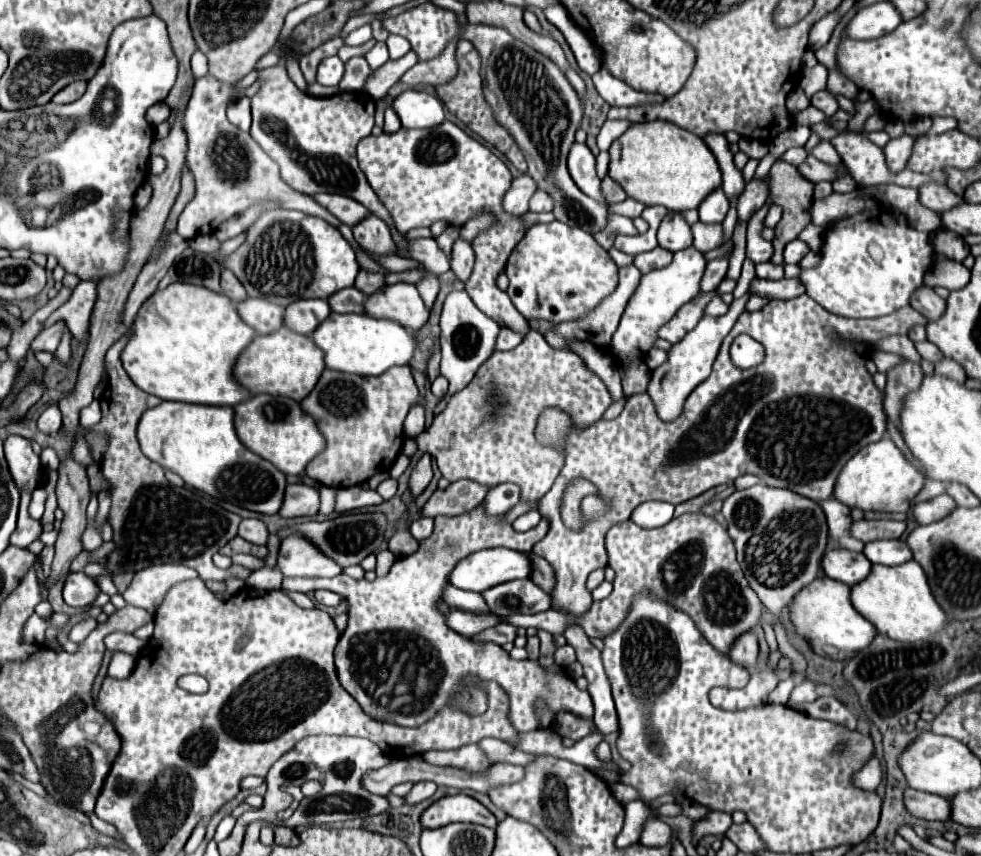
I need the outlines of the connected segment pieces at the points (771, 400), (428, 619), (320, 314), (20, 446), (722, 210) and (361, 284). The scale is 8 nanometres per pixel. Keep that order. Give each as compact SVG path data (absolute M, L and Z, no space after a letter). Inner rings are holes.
M753 278L749 294L761 298L791 298L791 300L769 300L757 312L743 312L727 334L713 364L713 372L703 380L685 400L683 412L671 422L661 422L655 406L649 402L649 394L633 394L627 398L623 412L613 420L597 420L587 428L575 426L569 412L561 408L545 408L539 416L535 436L541 444L551 444L563 450L565 464L551 486L551 490L539 500L539 512L549 520L549 532L543 540L533 546L533 554L543 556L557 574L557 586L551 592L553 608L565 610L569 614L583 614L591 606L591 594L585 588L589 572L607 566L605 534L611 526L629 520L631 512L647 500L665 500L671 504L681 504L691 500L713 486L733 482L743 474L759 476L767 486L787 488L805 498L821 500L833 496L835 480L841 468L851 460L863 446L873 440L881 440L885 434L885 414L881 404L881 392L877 390L871 374L865 368L867 346L889 334L907 334L915 324L925 324L923 316L911 306L899 312L869 318L869 320L849 320L835 316L803 294L803 284L799 280L761 280ZM739 334L749 334L761 342L767 350L767 358L759 368L741 370L731 364L729 346ZM571 478L587 478L597 486L597 494L585 496L581 500L583 528L571 530L563 524L559 516L559 504L563 490Z
M479 506L475 512L467 512L467 516L437 516L433 534L419 542L419 550L411 556L397 558L391 570L373 582L339 574L335 578L285 578L283 588L291 592L325 588L349 602L349 624L335 648L335 668L341 686L361 704L363 712L375 720L399 726L421 726L435 716L449 698L471 714L485 712L487 700L481 690L463 688L459 694L453 694L453 688L457 688L457 680L463 674L497 680L509 696L509 722L517 732L537 728L537 716L533 712L537 698L543 698L553 712L567 710L581 718L591 718L593 702L589 692L579 690L563 668L553 666L543 670L539 662L513 660L501 646L477 642L447 626L447 614L439 610L439 604L445 604L443 594L451 584L451 568L465 556L491 546L531 550L531 530L517 532L511 526L501 524L501 516L485 516ZM403 672L409 694L397 696L395 686L403 682Z
M297 300L285 310L285 326L299 334L311 334L329 314L327 300Z
M9 436L5 440L5 458L19 490L33 492L41 482L43 470L29 440L23 436Z
M723 190L713 192L701 206L699 206L699 220L705 224L721 224L729 212L729 200L723 196Z
M359 270L357 280L355 280L355 288L359 288L363 294L371 296L377 290L381 290L385 286L385 272L369 272L369 270Z

